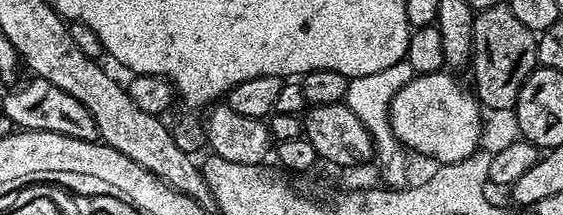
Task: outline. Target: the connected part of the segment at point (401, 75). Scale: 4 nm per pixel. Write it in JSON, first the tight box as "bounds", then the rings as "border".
{"bounds":[345,60,415,188],"border":[[[404,60],[397,64],[389,64],[389,68],[385,68],[381,72],[369,72],[369,76],[352,78],[347,84],[345,99],[347,107],[355,113],[357,120],[361,120],[361,124],[365,124],[375,145],[374,157],[377,162],[379,158],[380,164],[383,165],[383,178],[387,181],[384,183],[391,188],[402,188],[408,185],[409,178],[407,178],[406,158],[408,155],[405,153],[404,147],[400,146],[399,141],[393,136],[389,108],[393,96],[397,92],[401,92],[401,88],[405,88],[405,84],[409,84],[409,80],[413,80],[415,76],[415,69]]]}

